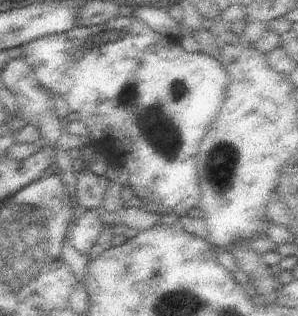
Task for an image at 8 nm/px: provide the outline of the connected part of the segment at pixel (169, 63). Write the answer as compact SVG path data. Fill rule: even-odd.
M115 16L110 19L106 24L97 24L94 26L73 26L67 31L59 32L58 34L44 35L43 37L22 43L20 45L23 59L27 62L27 65L31 66L33 75L36 81L42 87L52 90L56 97L63 98L69 111L73 113L76 121L80 121L86 127L87 134L94 139L97 137L107 137L111 147L115 147L115 153L119 155L119 151L123 153L125 149L125 155L133 155L133 163L131 165L125 165L125 169L129 171L128 185L131 191L140 200L150 201L157 206L163 206L165 209L169 209L171 212L176 213L178 217L185 216L189 209L195 209L200 207L200 189L198 184L198 171L196 166L196 153L199 147L199 142L203 139L205 132L209 129L210 123L215 119L221 104L226 96L226 87L228 86L228 75L223 64L215 59L209 57L206 52L199 49L195 53L186 52L178 42L178 39L169 38L159 33L156 29L151 29L146 23L135 19L133 16ZM105 30L122 30L126 32L121 39L113 42L107 42L99 45L98 47L90 47L89 39L93 35L97 35L100 31Z

